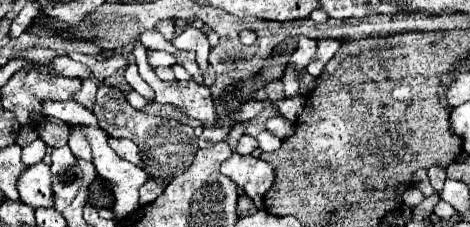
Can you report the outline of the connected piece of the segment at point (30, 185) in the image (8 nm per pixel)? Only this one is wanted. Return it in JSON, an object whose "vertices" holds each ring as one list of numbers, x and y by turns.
{"vertices":[[46,163,30,165,18,181,20,201,38,209,38,207,54,207,54,193,52,193,52,175]]}

